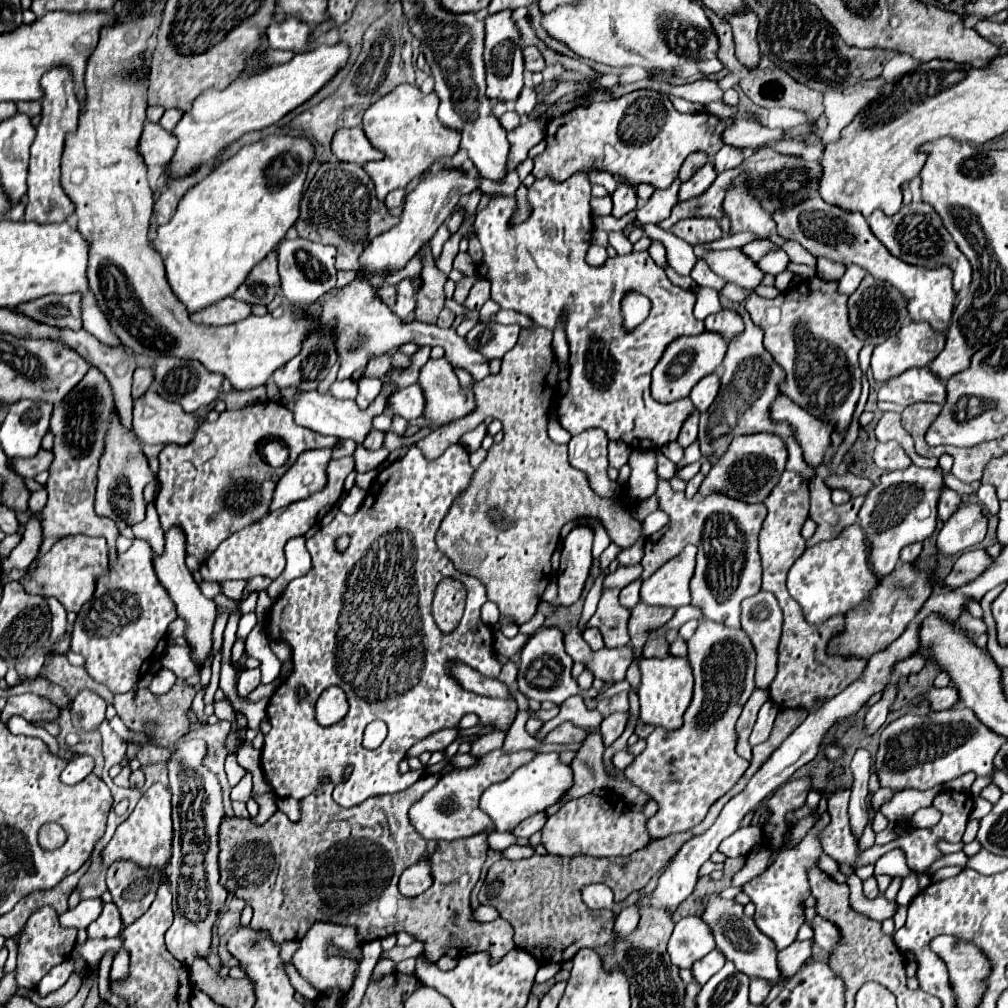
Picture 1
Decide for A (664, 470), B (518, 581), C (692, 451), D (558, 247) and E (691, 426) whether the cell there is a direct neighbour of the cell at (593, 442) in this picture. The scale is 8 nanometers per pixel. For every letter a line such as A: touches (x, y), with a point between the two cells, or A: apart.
A: apart
B: touches (586, 477)
C: apart
D: touches (594, 428)
E: apart

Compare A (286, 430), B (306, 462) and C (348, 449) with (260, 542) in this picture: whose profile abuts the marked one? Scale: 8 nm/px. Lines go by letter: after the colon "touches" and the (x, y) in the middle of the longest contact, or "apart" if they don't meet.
A: touches (231, 535)
B: touches (308, 495)
C: touches (342, 457)

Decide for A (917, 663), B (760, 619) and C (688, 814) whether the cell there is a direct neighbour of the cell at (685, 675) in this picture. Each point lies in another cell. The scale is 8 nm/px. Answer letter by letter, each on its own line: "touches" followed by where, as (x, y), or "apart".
A: apart
B: apart
C: touches (690, 701)

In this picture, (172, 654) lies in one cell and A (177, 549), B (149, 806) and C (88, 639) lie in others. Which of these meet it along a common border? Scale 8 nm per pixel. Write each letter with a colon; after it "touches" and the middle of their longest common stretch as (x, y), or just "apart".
A: touches (191, 657)
B: apart
C: touches (161, 655)

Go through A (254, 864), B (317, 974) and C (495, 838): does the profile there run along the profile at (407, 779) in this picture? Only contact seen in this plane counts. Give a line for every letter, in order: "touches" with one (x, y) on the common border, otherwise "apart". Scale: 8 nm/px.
A: touches (362, 801)
B: apart
C: apart

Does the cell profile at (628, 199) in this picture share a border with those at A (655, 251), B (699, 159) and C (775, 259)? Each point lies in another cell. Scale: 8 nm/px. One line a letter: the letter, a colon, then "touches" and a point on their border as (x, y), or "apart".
A: apart
B: apart
C: apart

